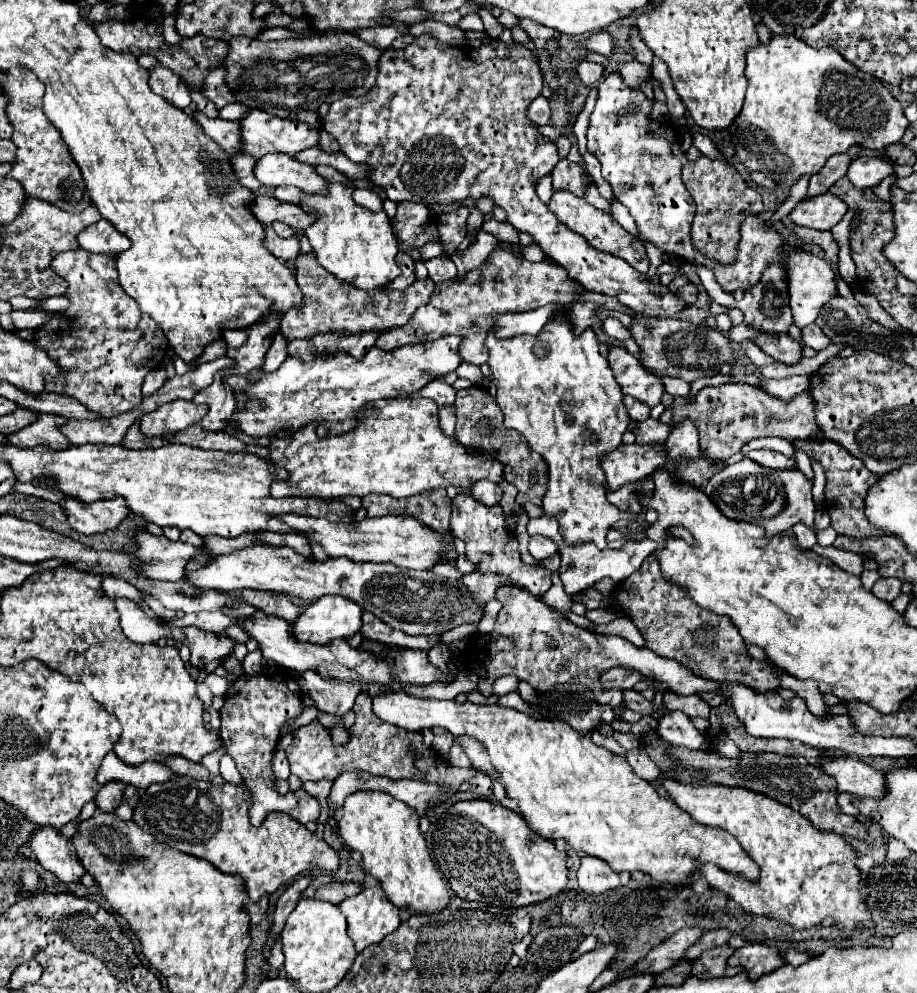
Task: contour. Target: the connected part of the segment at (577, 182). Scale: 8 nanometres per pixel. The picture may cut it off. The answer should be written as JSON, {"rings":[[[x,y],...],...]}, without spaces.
{"rings":[[[561,158],[553,170],[553,190],[567,190],[583,196],[585,186],[589,184],[589,178],[583,170],[583,166],[569,162],[567,158]]]}

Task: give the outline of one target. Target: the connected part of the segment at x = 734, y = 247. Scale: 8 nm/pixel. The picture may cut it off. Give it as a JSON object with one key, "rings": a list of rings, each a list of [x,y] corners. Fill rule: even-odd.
{"rings":[[[701,156],[699,160],[687,162],[683,166],[683,184],[687,186],[697,206],[697,214],[695,214],[693,228],[691,228],[693,246],[703,256],[723,266],[733,264],[739,252],[741,220],[749,214],[757,214],[763,210],[761,194],[755,188],[751,188],[733,166],[721,160],[709,160],[707,156]]]}

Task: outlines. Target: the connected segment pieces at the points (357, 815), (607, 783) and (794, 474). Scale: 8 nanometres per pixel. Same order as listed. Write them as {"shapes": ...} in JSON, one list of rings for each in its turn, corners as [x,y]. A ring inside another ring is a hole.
{"shapes":[[[[355,792],[347,796],[343,804],[343,816],[339,820],[339,834],[345,840],[345,844],[351,850],[361,852],[363,856],[363,870],[377,878],[387,894],[387,898],[395,906],[411,906],[415,912],[439,912],[441,908],[447,906],[451,892],[447,882],[443,880],[443,875],[435,866],[433,860],[429,858],[427,842],[423,834],[419,832],[419,814],[417,810],[409,808],[405,802],[395,800],[393,796],[387,796],[387,792]]],[[[407,692],[373,696],[373,712],[381,720],[405,730],[421,732],[425,728],[441,726],[451,734],[469,734],[477,738],[487,748],[495,770],[501,774],[507,796],[519,802],[519,812],[533,832],[549,840],[563,838],[573,850],[581,850],[583,854],[605,860],[615,872],[641,870],[651,874],[657,882],[685,886],[689,884],[691,872],[699,870],[699,866],[705,862],[713,862],[719,868],[725,868],[727,872],[739,872],[749,880],[757,880],[759,876],[757,864],[743,852],[743,848],[727,830],[695,822],[671,798],[661,796],[653,784],[641,780],[623,756],[615,756],[603,746],[597,746],[589,736],[577,732],[563,720],[533,718],[497,704],[479,706],[469,700],[463,704],[453,700],[421,700]]],[[[743,458],[741,462],[717,472],[703,486],[705,494],[717,504],[717,508],[727,518],[759,524],[761,528],[765,528],[765,532],[769,532],[769,536],[789,530],[797,522],[803,522],[809,528],[813,528],[815,504],[813,504],[811,488],[813,488],[813,480],[809,480],[801,470],[797,470],[797,468],[771,470],[771,468],[765,468],[757,462],[753,462],[751,458]],[[749,476],[753,476],[757,480],[757,486],[753,492],[745,494],[743,484]]]]}

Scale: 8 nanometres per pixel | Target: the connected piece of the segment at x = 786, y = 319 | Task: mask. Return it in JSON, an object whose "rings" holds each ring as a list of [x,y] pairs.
{"rings":[[[779,266],[767,268],[761,282],[745,290],[737,308],[745,314],[745,324],[765,334],[787,334],[793,324],[785,290],[785,274]]]}

